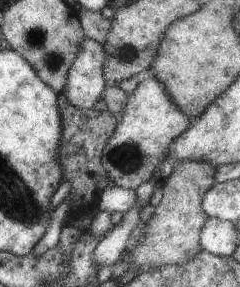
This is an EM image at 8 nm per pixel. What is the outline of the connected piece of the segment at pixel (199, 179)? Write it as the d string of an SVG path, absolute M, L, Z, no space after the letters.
M177 161L173 162L173 166L172 174L162 183L164 195L150 221L144 224L142 239L125 255L128 258L128 270L136 270L142 265L158 269L186 263L201 251L202 225L206 224L209 217L202 209L202 197L215 185L216 168L200 161Z

